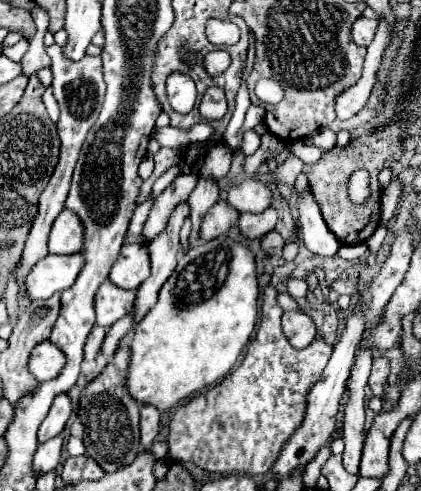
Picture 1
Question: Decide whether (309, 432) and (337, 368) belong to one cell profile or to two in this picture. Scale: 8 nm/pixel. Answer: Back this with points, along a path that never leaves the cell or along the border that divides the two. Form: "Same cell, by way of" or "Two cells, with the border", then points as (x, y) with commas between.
Same cell, by way of (322, 400)

